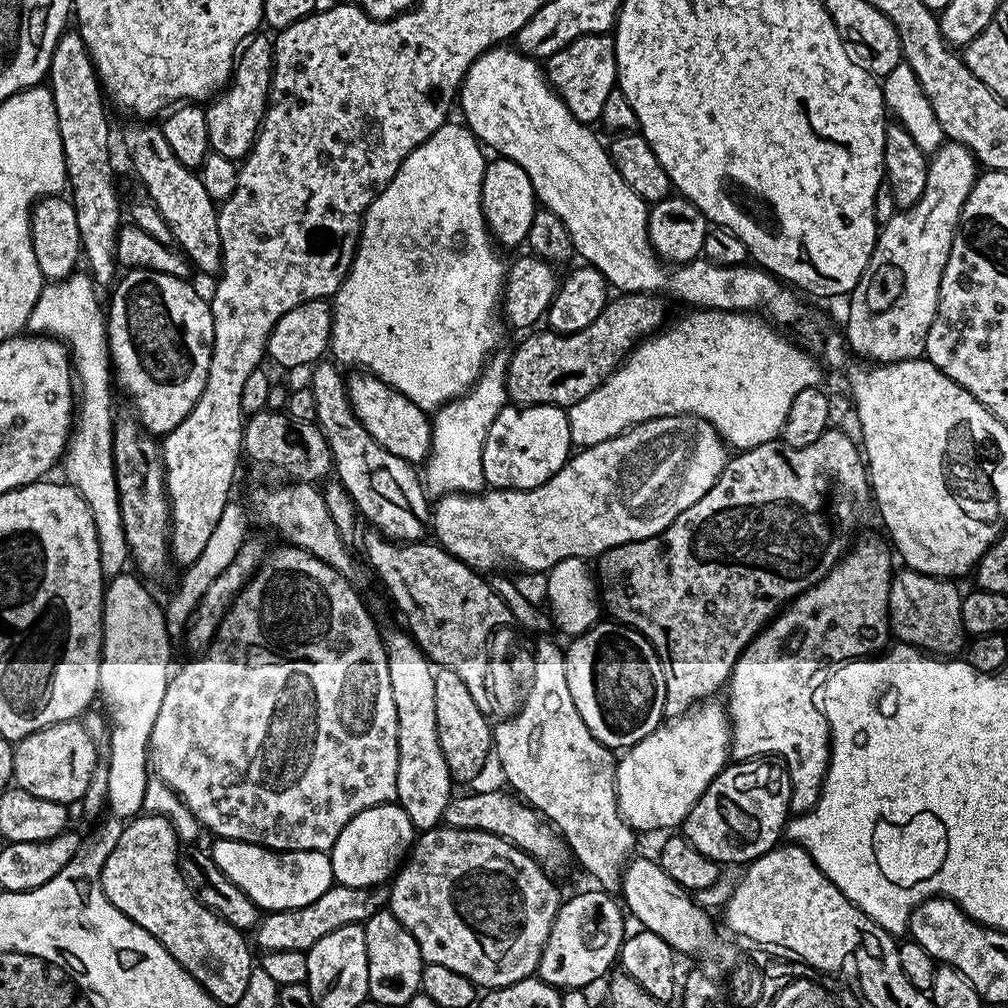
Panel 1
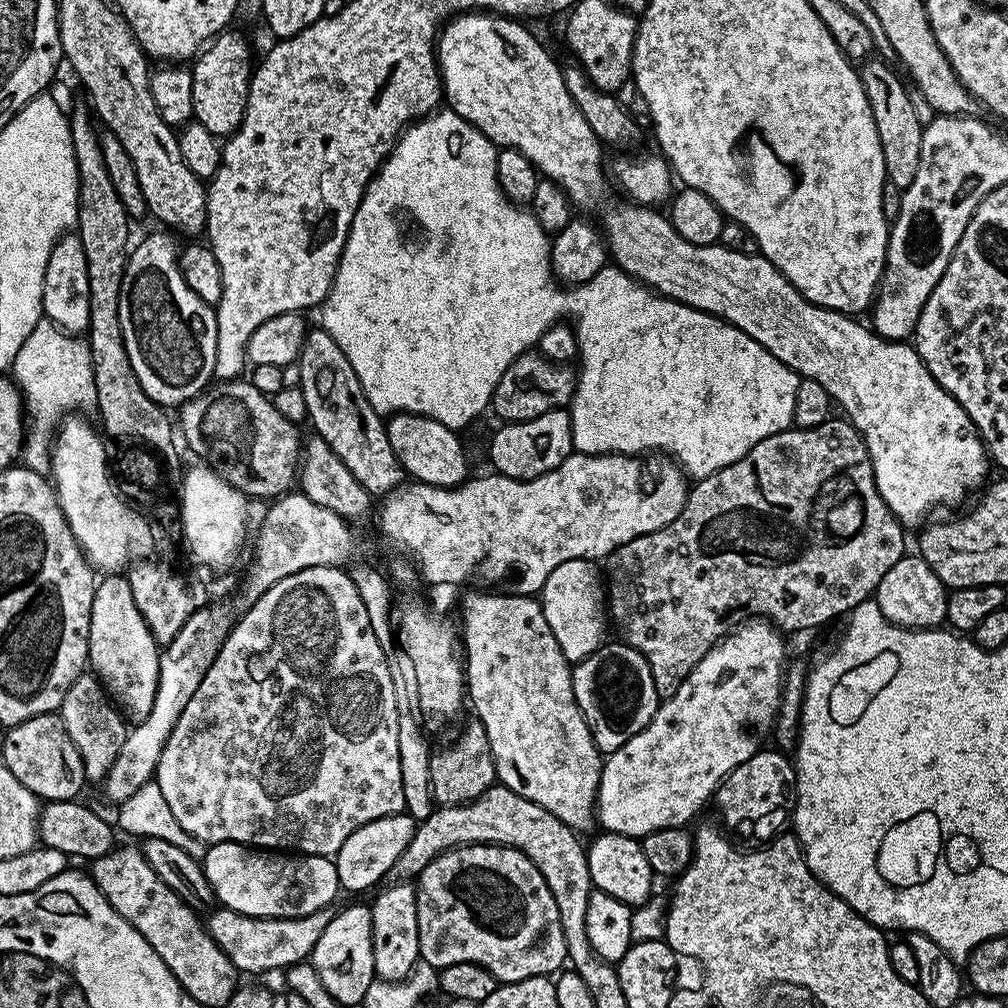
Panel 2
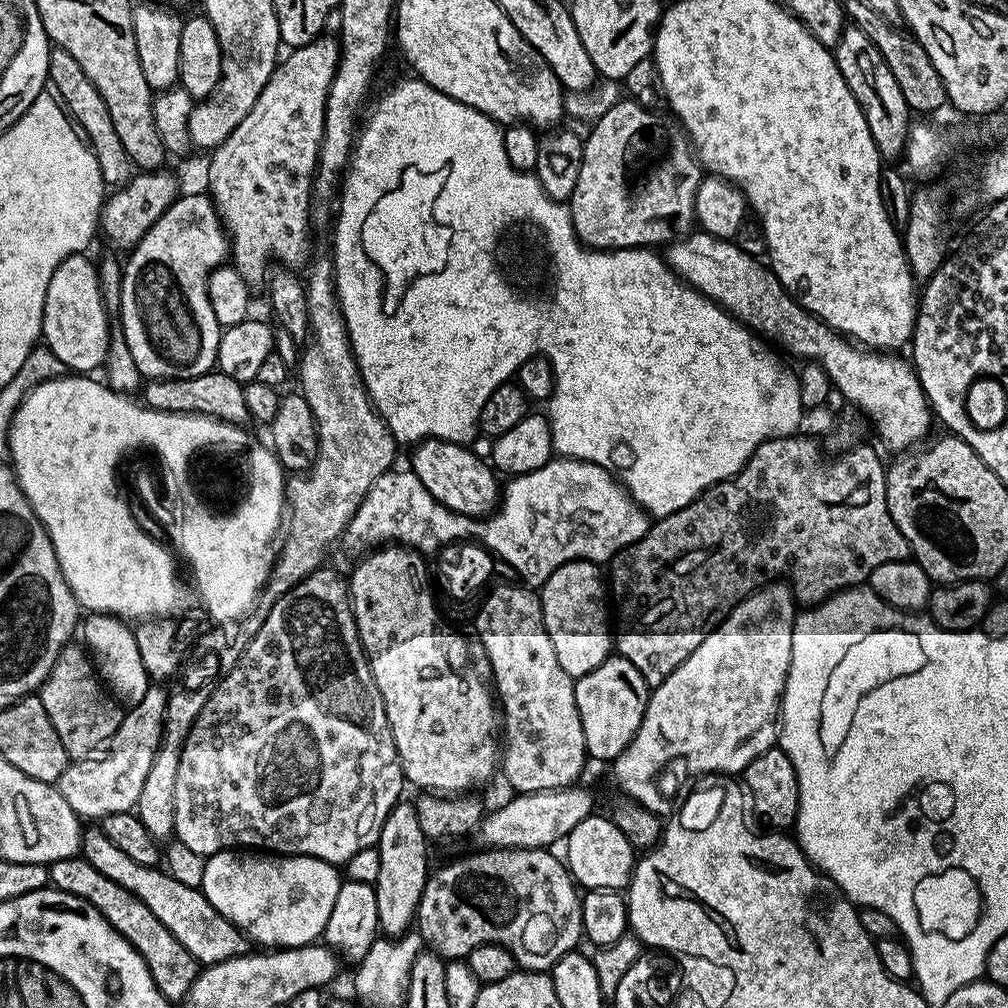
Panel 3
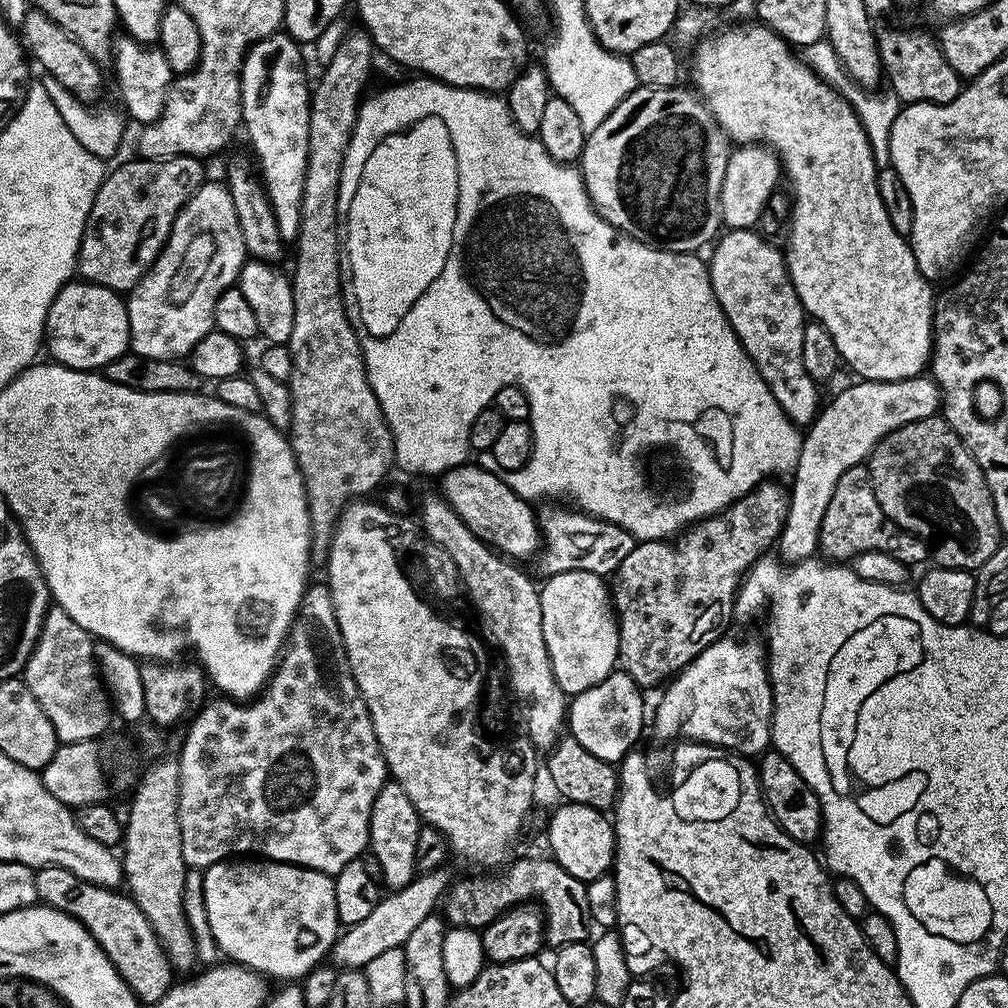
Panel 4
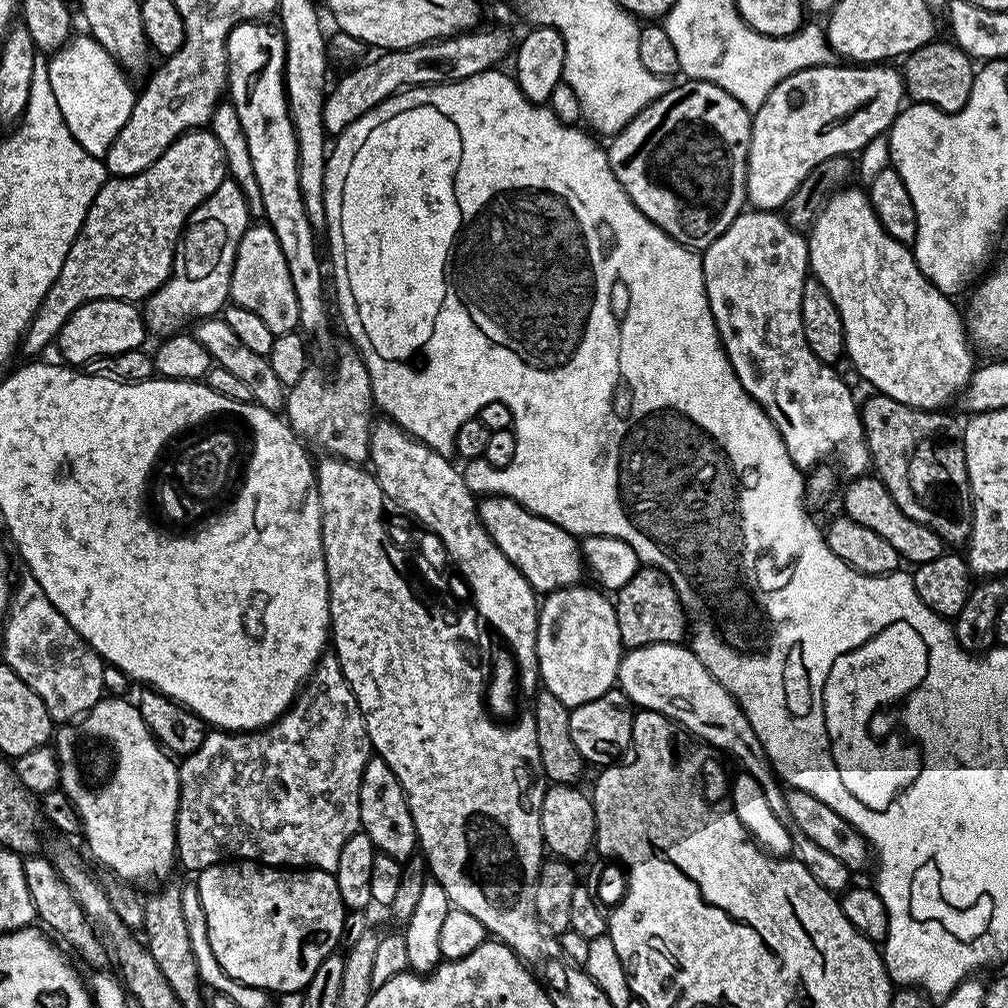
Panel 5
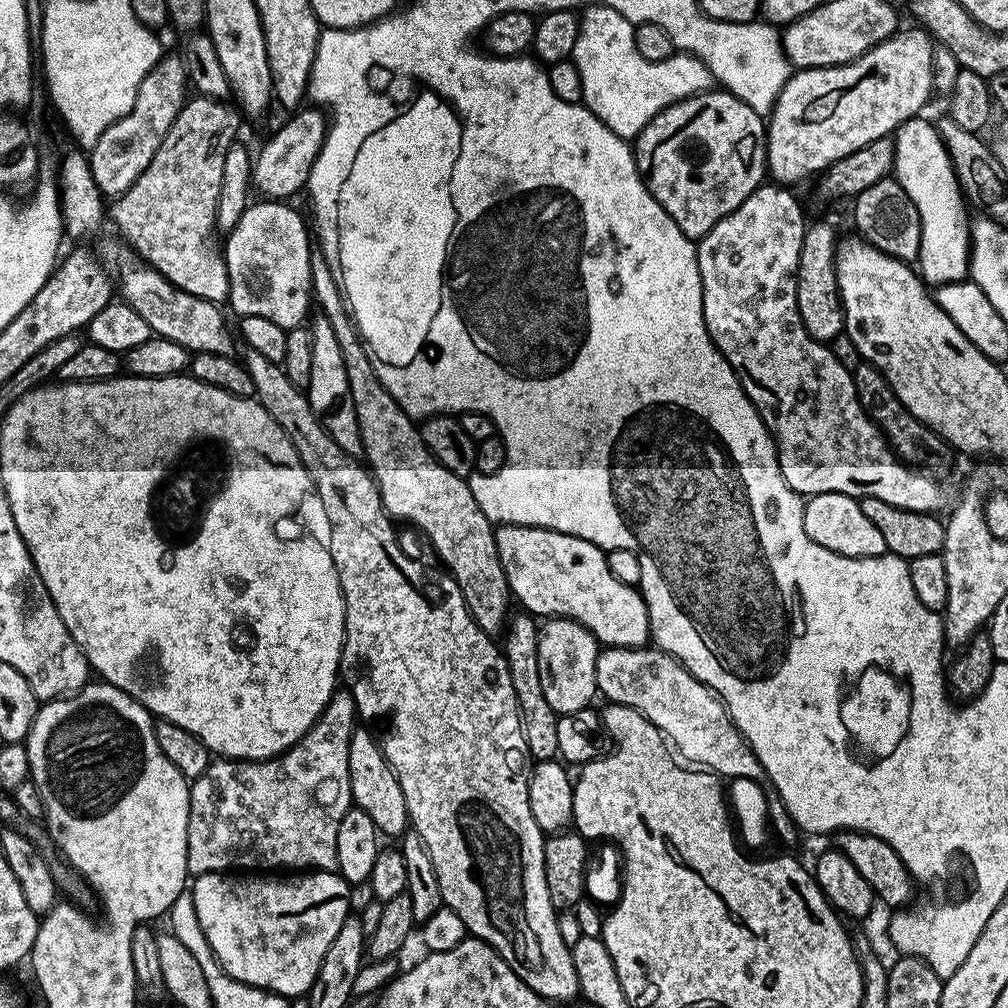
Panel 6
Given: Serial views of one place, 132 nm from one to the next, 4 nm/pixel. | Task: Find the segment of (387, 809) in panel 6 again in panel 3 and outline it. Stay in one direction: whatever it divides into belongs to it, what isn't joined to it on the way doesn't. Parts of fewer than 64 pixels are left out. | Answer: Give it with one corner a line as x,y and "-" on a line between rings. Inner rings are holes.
415,803
396,804
394,810
390,810
380,831
378,851
381,865
374,883
378,902
379,931
385,937
399,938
413,927
416,908
420,904
430,875
428,848
430,842
422,834
422,826
418,826

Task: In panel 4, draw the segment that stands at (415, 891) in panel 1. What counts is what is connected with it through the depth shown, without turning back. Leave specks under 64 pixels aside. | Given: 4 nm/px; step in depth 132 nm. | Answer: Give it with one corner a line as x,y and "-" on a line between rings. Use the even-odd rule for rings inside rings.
516,858
499,870
488,870
476,875
480,876
468,876
457,884
455,881
443,897
442,915
449,925
483,930
508,909
525,902
539,902
546,917
546,940
549,945
585,942
592,930
594,931
587,897
589,885
574,878
574,874
567,872
551,858
545,860

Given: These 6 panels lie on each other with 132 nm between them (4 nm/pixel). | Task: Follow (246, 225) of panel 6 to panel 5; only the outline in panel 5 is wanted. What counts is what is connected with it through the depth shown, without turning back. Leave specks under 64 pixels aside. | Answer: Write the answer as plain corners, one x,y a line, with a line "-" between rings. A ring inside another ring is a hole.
267,223
249,225
239,240
231,274
230,298
233,303
252,310
275,335
292,332
299,327
298,302
286,267
286,258
283,257
278,238

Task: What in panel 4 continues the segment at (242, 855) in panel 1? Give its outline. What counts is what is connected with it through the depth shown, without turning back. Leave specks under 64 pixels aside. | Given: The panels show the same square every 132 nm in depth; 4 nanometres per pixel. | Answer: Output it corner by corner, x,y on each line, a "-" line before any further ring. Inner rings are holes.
229,858
203,869
206,914
216,947
229,961
252,968
276,982
296,982
321,963
336,943
341,927
336,909
336,881
313,868
263,858

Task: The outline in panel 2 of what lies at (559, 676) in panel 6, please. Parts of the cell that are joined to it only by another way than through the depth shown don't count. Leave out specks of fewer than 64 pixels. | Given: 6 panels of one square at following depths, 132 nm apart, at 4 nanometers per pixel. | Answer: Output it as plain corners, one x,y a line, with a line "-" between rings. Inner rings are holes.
571,560
562,562
546,578
544,591
538,599
544,606
546,622
550,622
550,630
554,630
554,638
562,650
562,654
570,662
584,660
594,650
605,643
604,631
610,628
610,605
606,599
606,580
596,569
591,560

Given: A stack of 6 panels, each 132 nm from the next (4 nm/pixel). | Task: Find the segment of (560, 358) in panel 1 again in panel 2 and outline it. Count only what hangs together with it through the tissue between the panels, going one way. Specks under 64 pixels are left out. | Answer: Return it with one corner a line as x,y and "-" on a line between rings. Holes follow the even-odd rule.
529,350
522,353
510,366
506,366
506,374
498,378
498,386
494,386
494,394
490,412
497,416
497,421
516,424
519,420
538,418
547,412
554,412
571,405
572,395
576,393
575,367
568,364
555,364
541,356
539,351

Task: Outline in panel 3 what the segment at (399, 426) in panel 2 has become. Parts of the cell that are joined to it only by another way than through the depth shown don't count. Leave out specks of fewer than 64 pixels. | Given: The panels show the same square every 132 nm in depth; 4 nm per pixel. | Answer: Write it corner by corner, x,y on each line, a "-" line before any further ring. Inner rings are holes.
421,440
411,449
412,464
410,471
418,476
418,479
426,490
444,507
458,514
483,518
493,511
498,504
498,484
496,488
497,473
487,463
484,464
472,453
471,447
446,442
445,440

